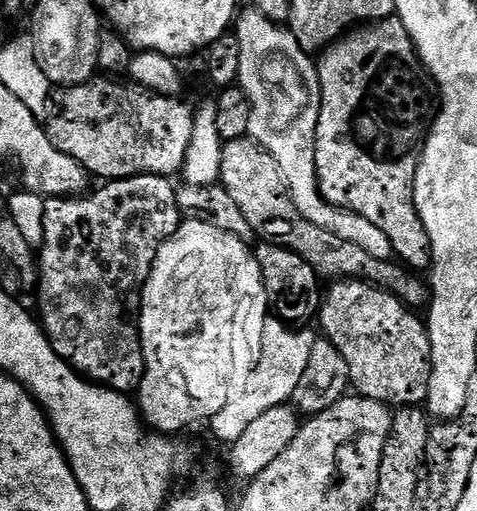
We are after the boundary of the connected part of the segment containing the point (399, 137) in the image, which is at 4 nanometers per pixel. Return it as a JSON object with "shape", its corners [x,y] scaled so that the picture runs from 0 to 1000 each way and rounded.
{"shape":[[[830,31],[805,35],[792,43],[751,49],[715,68],[704,82],[681,92],[677,104],[662,115],[665,160],[669,162],[669,205],[673,217],[665,229],[665,280],[660,282],[660,329],[665,331],[665,364],[673,380],[696,403],[713,403],[717,411],[738,411],[761,431],[778,431],[786,446],[799,448],[820,470],[824,495],[860,530],[897,530],[904,509],[904,462],[887,446],[887,431],[870,407],[866,389],[866,346],[874,335],[874,319],[883,313],[883,290],[891,284],[893,268],[904,252],[904,233],[912,223],[912,176],[904,166],[897,137],[883,123],[883,114],[866,94],[866,80],[845,47]]]}

